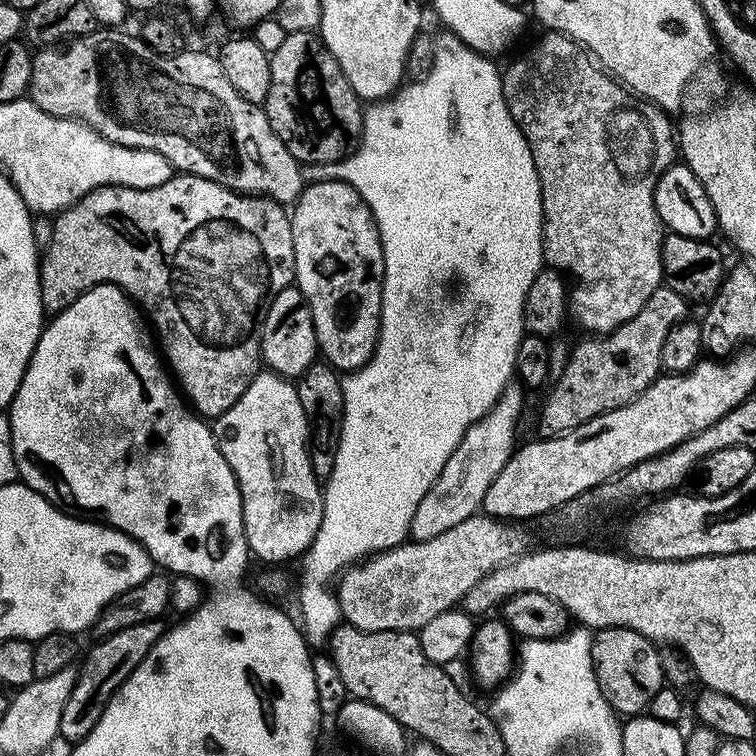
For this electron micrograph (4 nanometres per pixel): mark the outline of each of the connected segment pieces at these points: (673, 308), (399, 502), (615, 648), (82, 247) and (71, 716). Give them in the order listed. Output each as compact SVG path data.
M661 286L658 290L654 290L654 294L650 294L646 306L638 310L638 314L630 318L630 322L618 326L611 334L592 334L584 338L588 340L578 341L573 346L572 352L567 353L568 361L563 374L558 378L560 392L552 392L544 400L544 409L540 412L539 435L562 436L565 432L574 430L610 410L618 410L632 400L637 400L655 382L657 376L661 375L662 342L672 327L689 315L688 308L690 308L689 301L674 294L674 290L670 290L667 286Z
M451 34L436 36L434 50L434 66L426 78L405 83L403 87L392 93L390 98L369 103L364 108L364 131L360 133L360 143L355 152L334 164L305 164L302 171L305 181L341 180L358 190L358 194L366 202L376 219L380 231L380 241L384 247L384 289L382 290L382 306L380 307L380 337L376 349L370 359L355 372L349 372L341 379L344 391L344 421L340 431L338 454L334 458L334 470L323 485L324 513L322 526L318 526L318 534L312 547L304 553L304 574L300 578L300 616L299 623L309 645L322 646L329 643L329 636L341 623L340 604L336 601L335 591L328 588L328 580L335 581L353 564L377 552L385 552L387 548L396 548L405 543L410 536L410 522L414 518L414 510L426 498L426 490L434 486L434 482L442 474L442 466L446 466L446 458L454 454L458 442L462 442L462 434L474 422L483 416L498 402L502 390L513 379L516 370L518 346L526 334L524 327L524 303L526 290L530 290L530 282L540 273L544 264L544 211L542 210L542 190L538 182L538 170L534 166L534 158L530 154L530 146L518 130L504 97L504 81L501 69L491 64L489 57L483 52L475 52L460 39Z
M598 628L592 632L592 665L601 694L613 712L624 718L647 713L650 698L665 687L661 649L642 634L625 628Z
M173 174L166 182L162 182L162 186L153 188L127 188L126 186L96 188L90 194L86 194L78 203L65 208L53 219L52 224L53 233L50 244L42 252L40 260L40 301L45 313L55 314L66 310L66 306L78 302L78 298L82 298L82 294L86 294L99 284L114 284L128 295L129 300L139 305L145 317L152 316L153 325L151 324L151 327L154 332L154 327L156 327L155 335L158 337L163 359L166 361L179 391L183 393L187 403L201 417L215 418L226 414L226 410L230 410L230 406L234 406L234 402L238 402L238 398L242 398L242 394L246 394L246 386L250 386L250 382L262 368L260 339L264 333L264 319L268 313L268 307L272 305L278 293L289 287L296 278L292 218L286 211L285 205L271 198L246 196L242 192L236 192L232 188L227 188L201 176Z
M163 619L138 622L138 626L129 626L127 630L118 630L118 634L110 634L95 641L96 645L89 650L84 660L84 669L79 669L74 690L70 690L70 698L66 698L62 722L58 722L62 738L79 742L88 737L94 726L98 726L112 695L122 686L122 682L126 682L126 678L130 678L142 658L146 658L146 654L150 654L152 647L164 636L164 623Z

